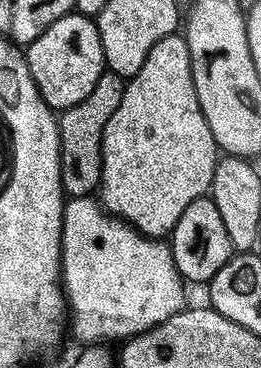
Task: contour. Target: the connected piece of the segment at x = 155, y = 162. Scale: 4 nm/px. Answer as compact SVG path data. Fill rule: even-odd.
M174 34L167 38L159 38L155 46L151 46L151 54L147 54L147 62L143 62L143 70L139 74L128 77L123 94L123 102L119 102L119 110L111 114L111 122L107 122L107 130L103 130L103 170L101 171L101 186L99 200L104 210L112 213L120 220L137 229L145 236L165 238L172 233L175 222L179 222L179 214L195 202L195 198L206 195L212 189L215 166L219 159L219 149L211 134L211 126L207 126L207 118L203 118L203 110L199 106L199 98L195 94L195 82L191 74L191 50L187 46L184 35Z

